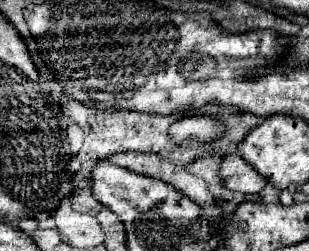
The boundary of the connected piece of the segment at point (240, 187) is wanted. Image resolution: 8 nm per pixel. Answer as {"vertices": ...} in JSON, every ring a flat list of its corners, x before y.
{"vertices":[[228,154,222,158,218,176,228,190,242,194,256,194,266,184,266,180,250,164,244,164,238,154]]}

